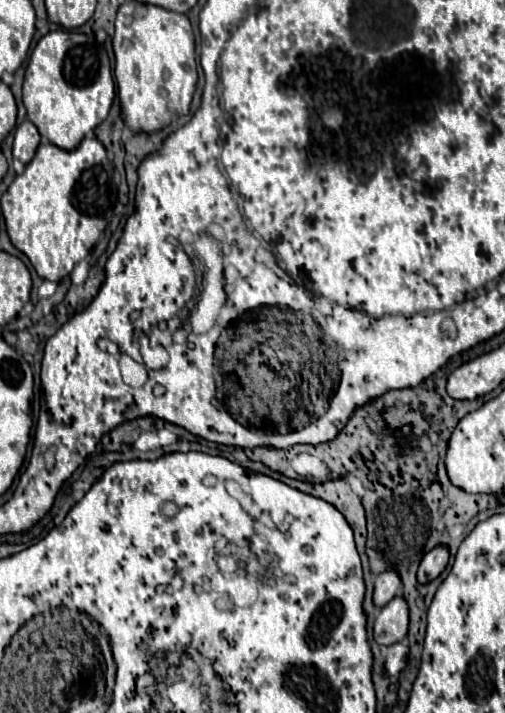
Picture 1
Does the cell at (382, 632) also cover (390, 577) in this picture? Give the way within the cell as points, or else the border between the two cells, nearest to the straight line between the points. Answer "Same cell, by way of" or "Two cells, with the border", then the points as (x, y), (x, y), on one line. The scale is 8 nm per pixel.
Two cells, with the border (378, 610), (383, 608), (383, 606), (386, 606), (391, 600), (393, 600), (393, 598), (395, 598), (395, 596), (401, 594)

